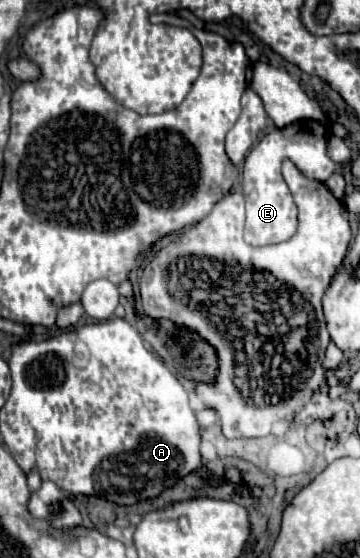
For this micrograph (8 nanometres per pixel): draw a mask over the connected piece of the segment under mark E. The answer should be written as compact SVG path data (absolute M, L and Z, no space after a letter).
M323 124L313 126L303 126L303 128L275 128L273 132L265 134L247 154L245 158L245 168L243 168L243 196L245 196L245 206L247 206L247 220L245 220L245 240L251 246L267 246L267 244L279 244L289 240L295 230L297 230L297 210L291 200L291 192L281 176L281 164L283 160L291 160L305 176L313 180L327 180L333 172L341 170L343 164L335 162L327 154L327 144L329 144L329 130Z

